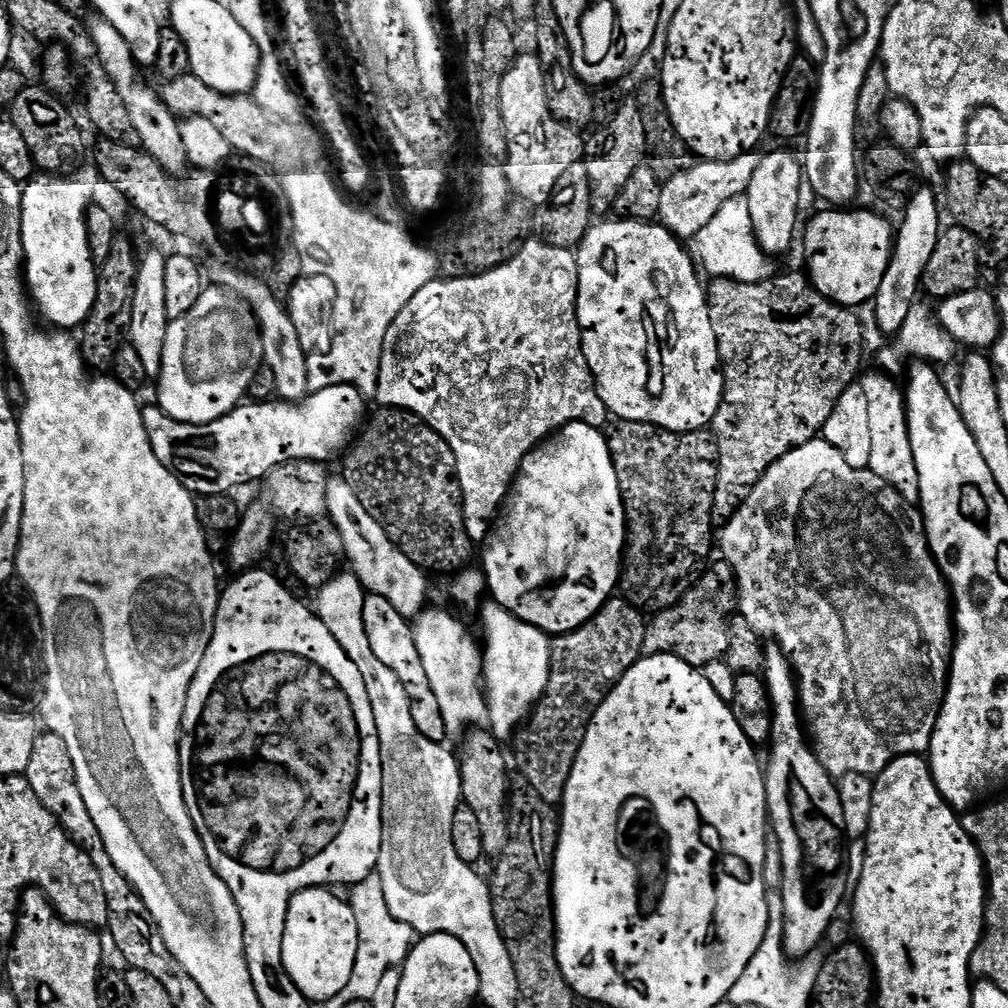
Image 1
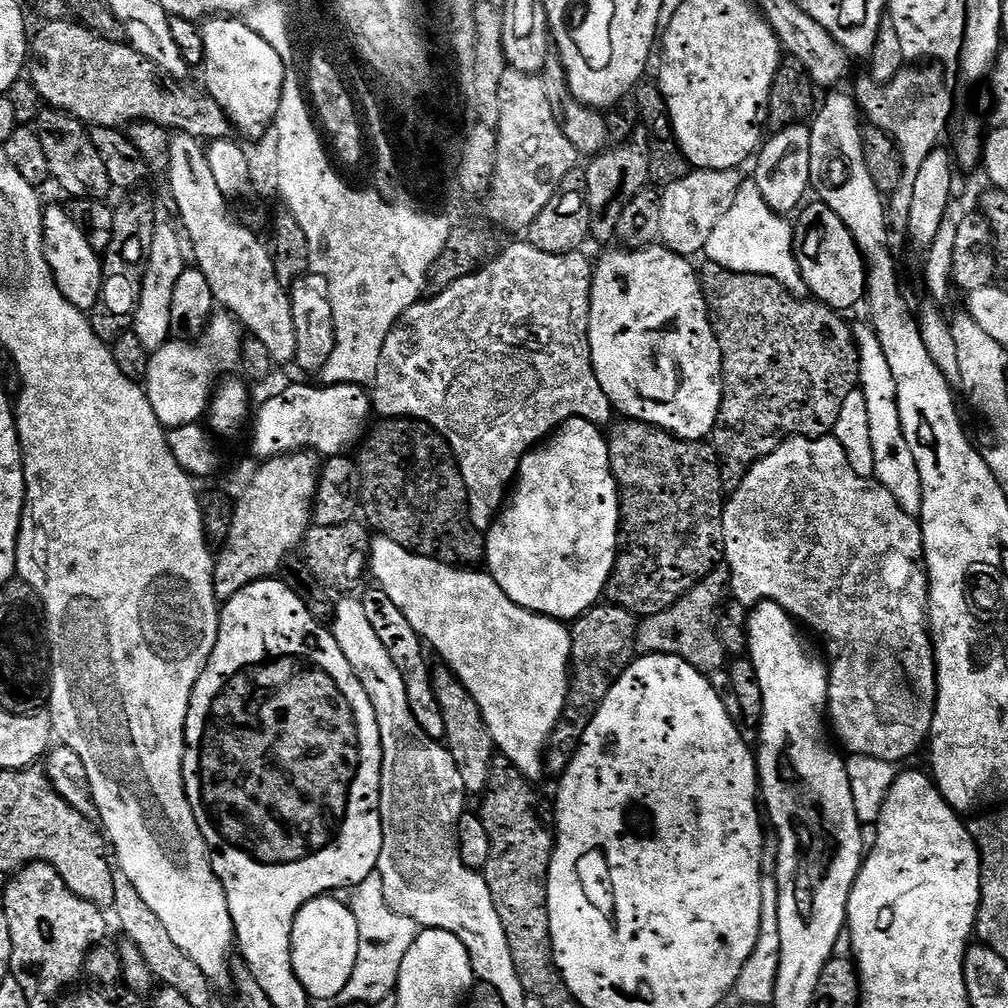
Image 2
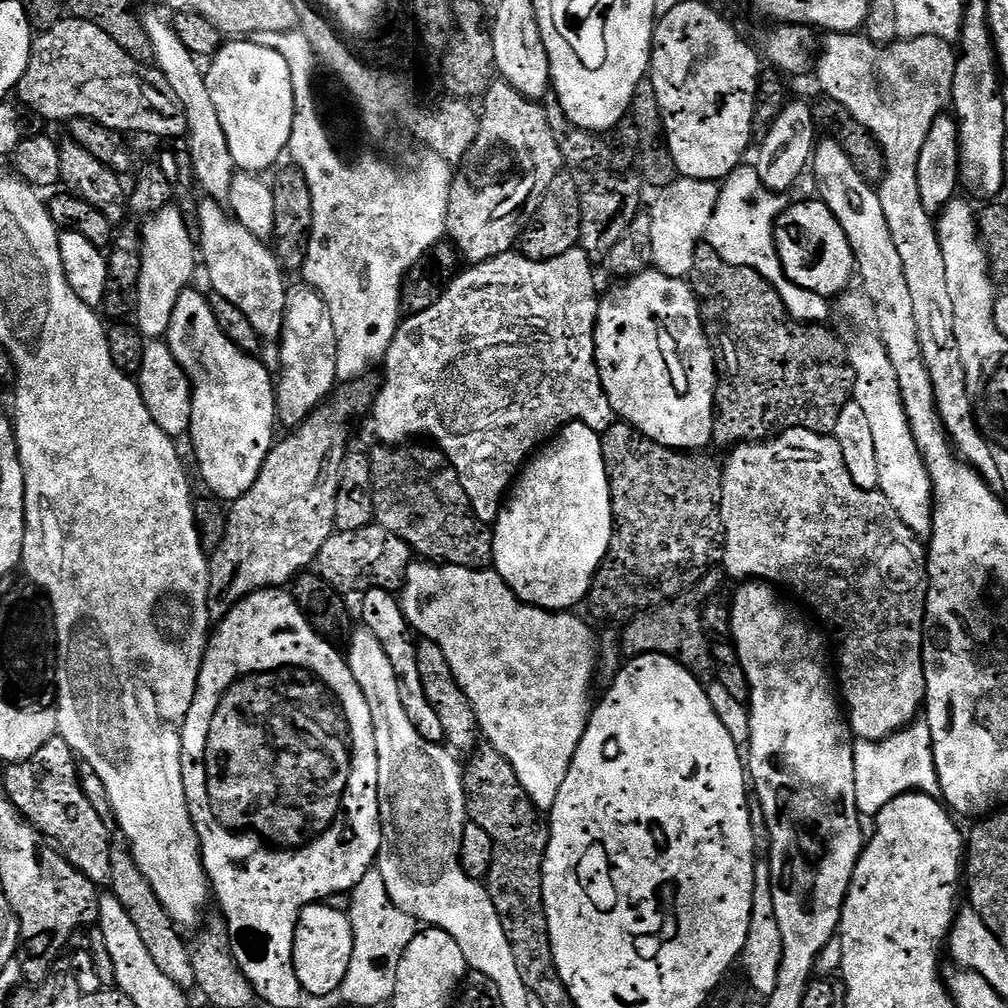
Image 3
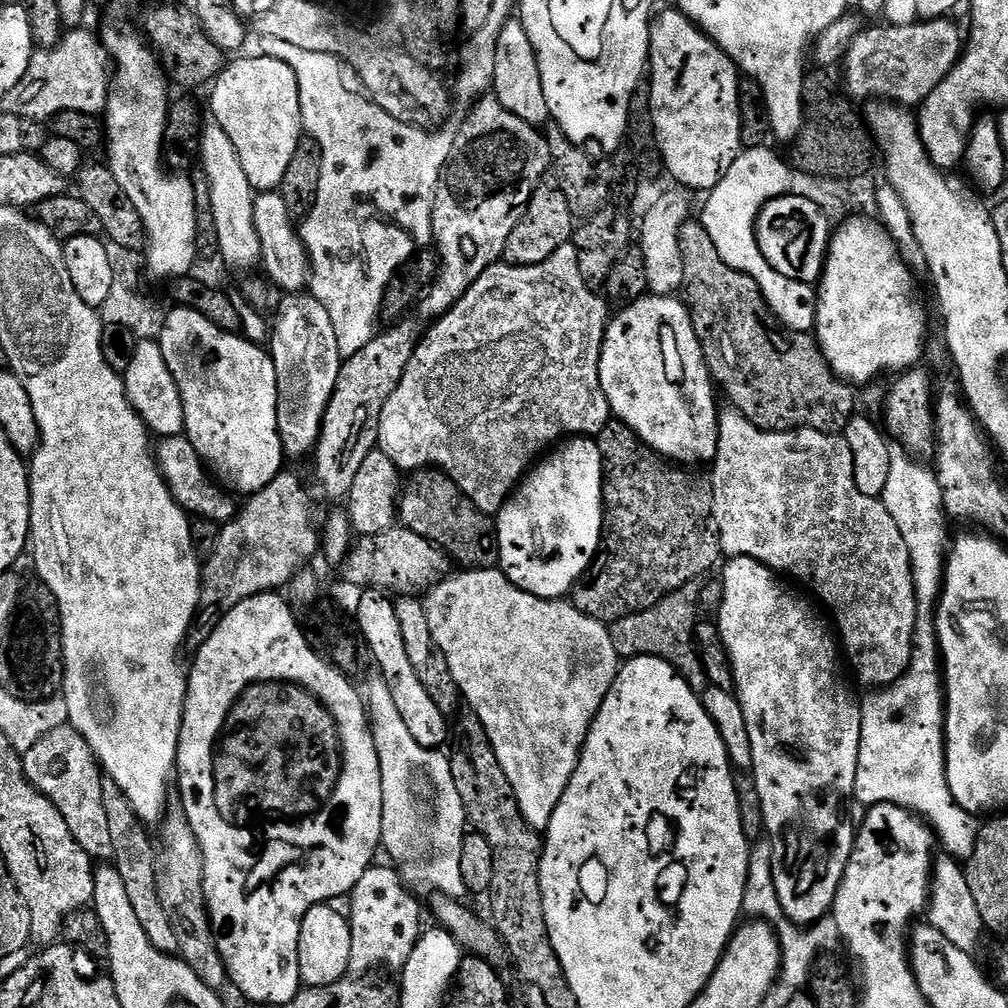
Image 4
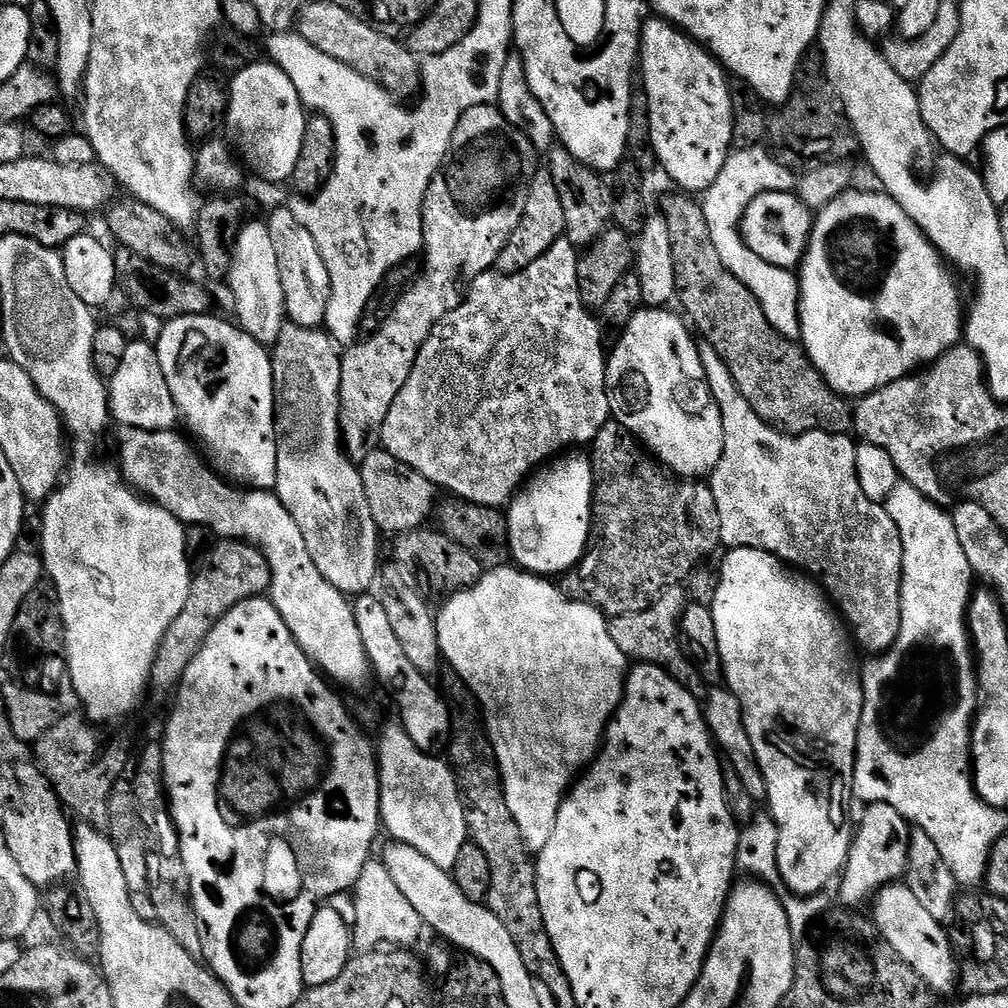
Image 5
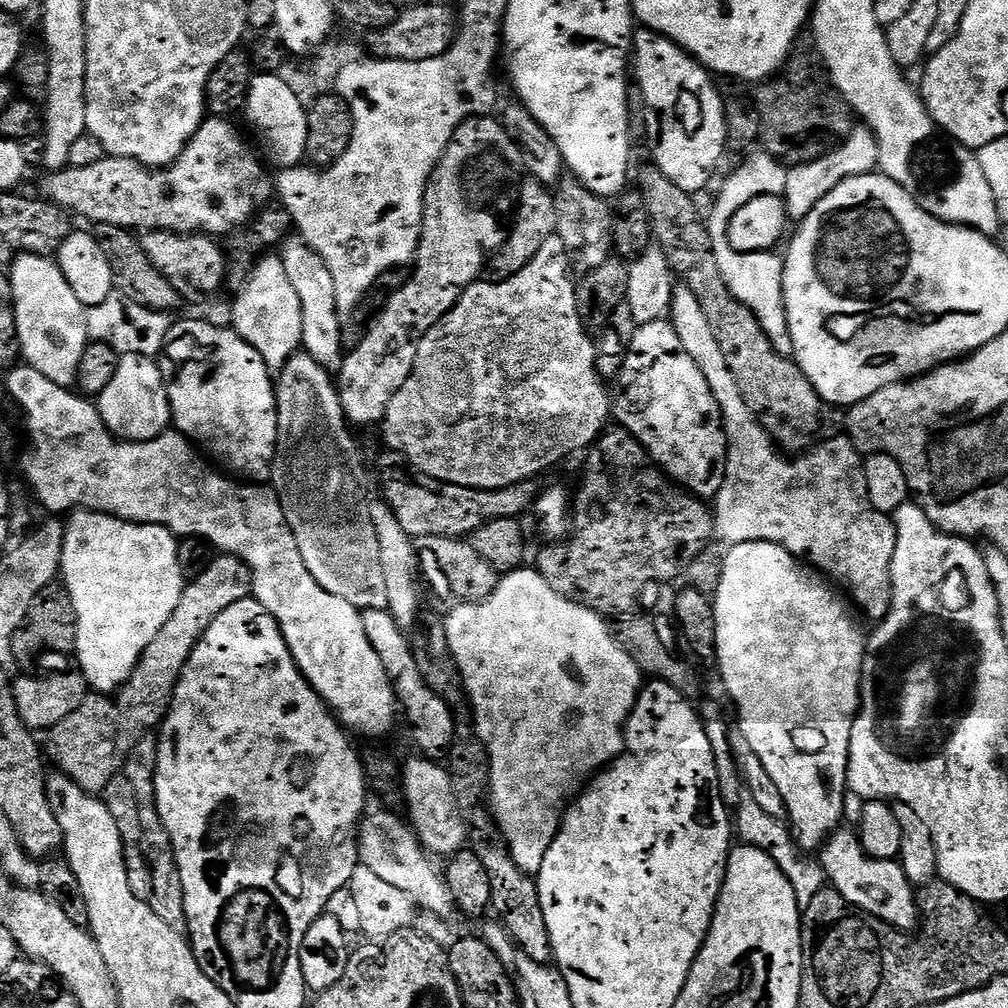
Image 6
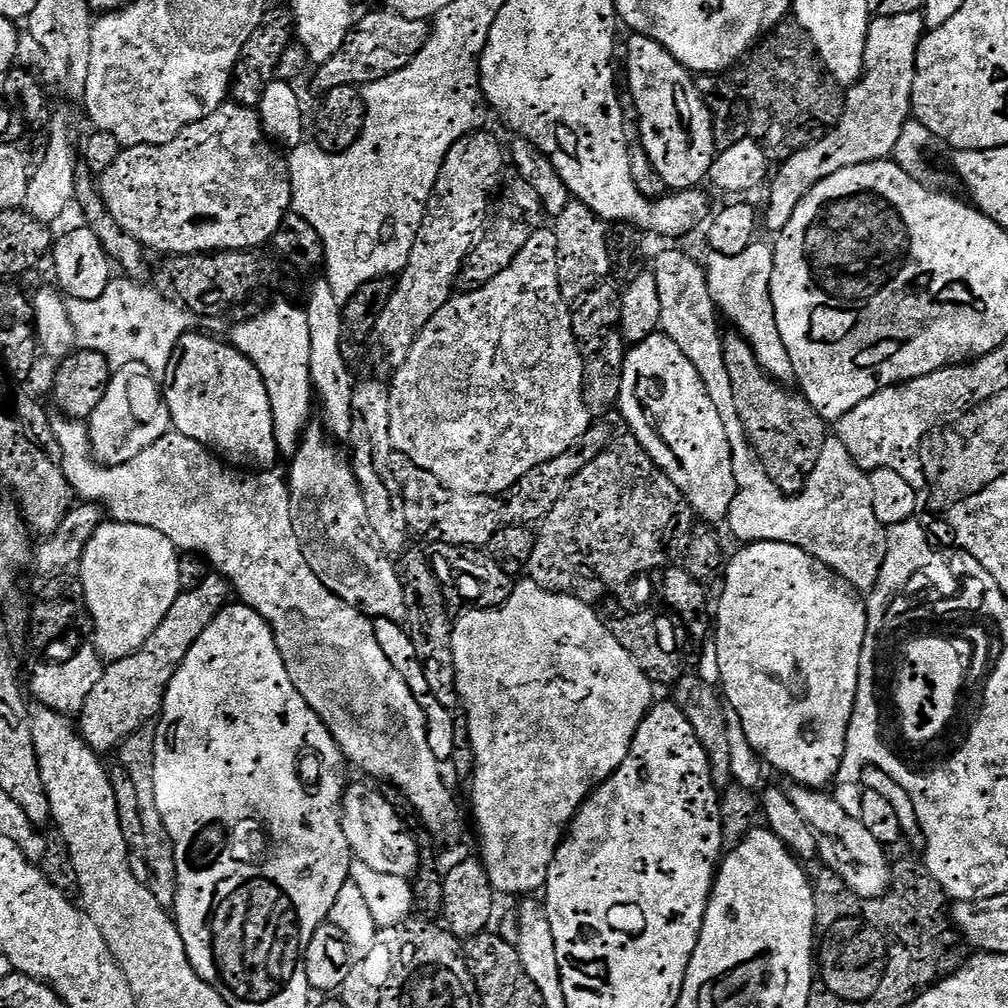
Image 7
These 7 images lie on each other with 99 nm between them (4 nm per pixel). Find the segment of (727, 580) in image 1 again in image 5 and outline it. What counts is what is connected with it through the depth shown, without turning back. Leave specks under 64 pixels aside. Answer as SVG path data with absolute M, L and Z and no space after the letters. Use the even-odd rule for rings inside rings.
M661 603L629 616L613 616L608 620L610 638L614 638L614 646L622 650L629 661L637 665L653 664L668 672L696 700L704 702L708 699L709 685L698 674L698 670L684 655L680 633L678 631L678 608L672 604Z

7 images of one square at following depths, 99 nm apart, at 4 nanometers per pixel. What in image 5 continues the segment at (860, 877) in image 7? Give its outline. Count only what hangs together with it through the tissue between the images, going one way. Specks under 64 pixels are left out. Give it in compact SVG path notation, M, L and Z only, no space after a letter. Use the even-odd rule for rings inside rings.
M904 882L880 889L871 908L871 919L884 941L892 947L894 954L898 954L902 962L906 962L906 966L913 968L923 978L933 993L948 992L957 987L958 956L950 936L944 933L945 925L925 911Z

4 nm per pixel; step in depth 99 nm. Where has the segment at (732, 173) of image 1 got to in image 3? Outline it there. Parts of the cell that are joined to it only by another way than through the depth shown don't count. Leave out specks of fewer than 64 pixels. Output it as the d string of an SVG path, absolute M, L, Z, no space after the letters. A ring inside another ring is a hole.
M681 178L655 193L656 201L650 207L651 267L670 278L683 280L691 277L696 245L706 236L706 228L718 204L720 184L715 180Z

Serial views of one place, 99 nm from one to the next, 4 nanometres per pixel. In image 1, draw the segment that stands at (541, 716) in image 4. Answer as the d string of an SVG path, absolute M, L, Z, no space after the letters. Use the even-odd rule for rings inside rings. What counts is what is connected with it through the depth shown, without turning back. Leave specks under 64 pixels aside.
M342 478L328 481L328 510L330 523L342 534L344 556L352 563L351 571L359 578L361 584L371 595L380 596L398 614L415 618L425 611L428 600L428 580L425 569L420 568L402 550L390 542L390 538L382 530L382 526L368 513L366 506L358 502L354 490ZM488 602L479 609L480 624L484 627L482 636L482 655L484 658L484 691L488 698L488 724L490 731L497 740L508 742L515 737L518 729L528 719L536 703L546 690L546 682L552 669L552 640L547 632L538 630L526 622L522 622L512 612L498 603Z

